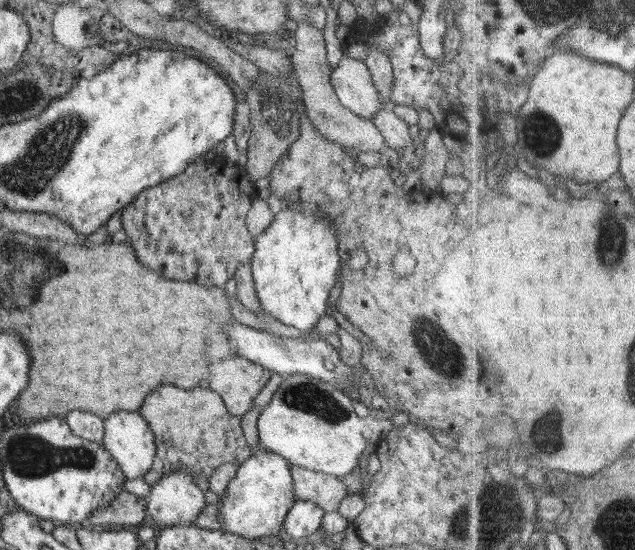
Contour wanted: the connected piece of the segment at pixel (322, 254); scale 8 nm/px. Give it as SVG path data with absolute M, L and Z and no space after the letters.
M283 205L269 224L269 227L255 239L255 251L252 265L252 277L255 283L255 291L259 297L259 303L266 313L285 325L291 325L302 333L311 332L319 319L329 312L327 299L333 289L339 271L341 261L337 251L337 231L331 223L331 219L321 215L305 214L301 210L291 209Z

